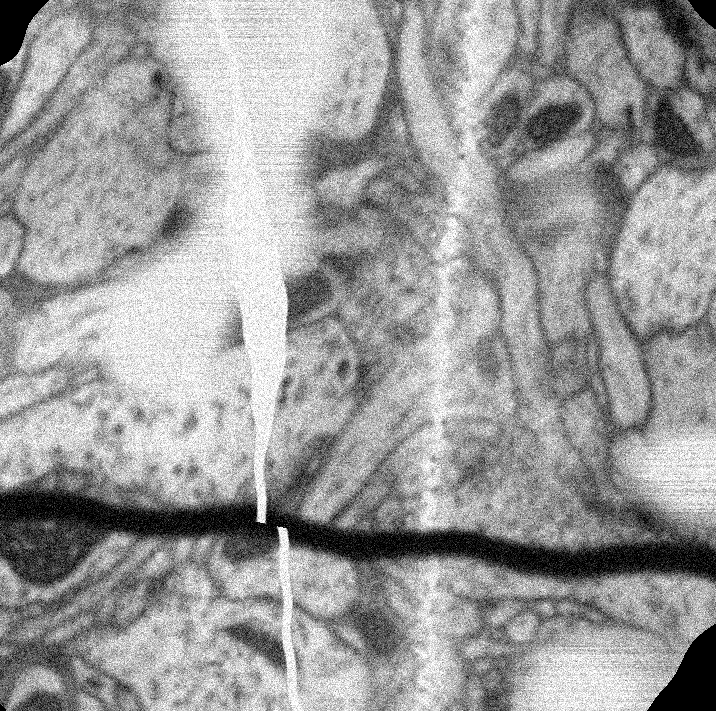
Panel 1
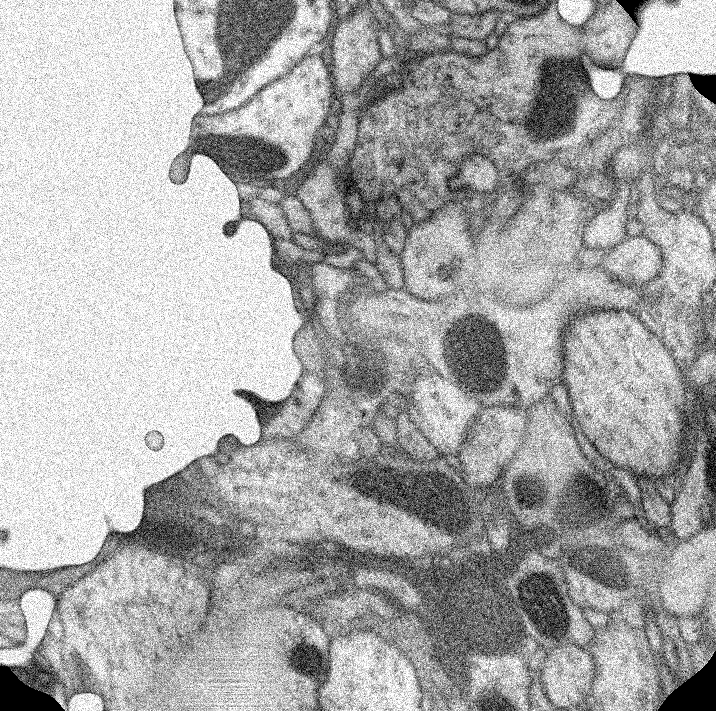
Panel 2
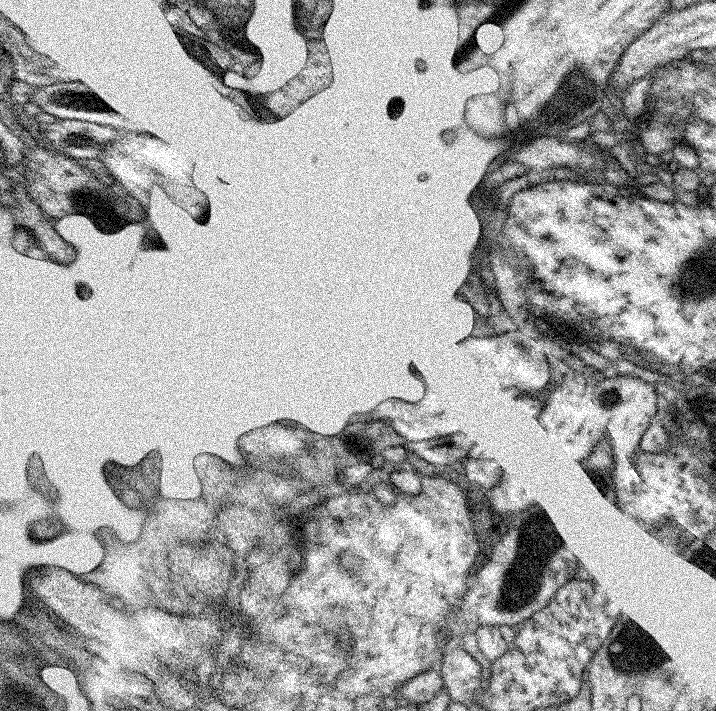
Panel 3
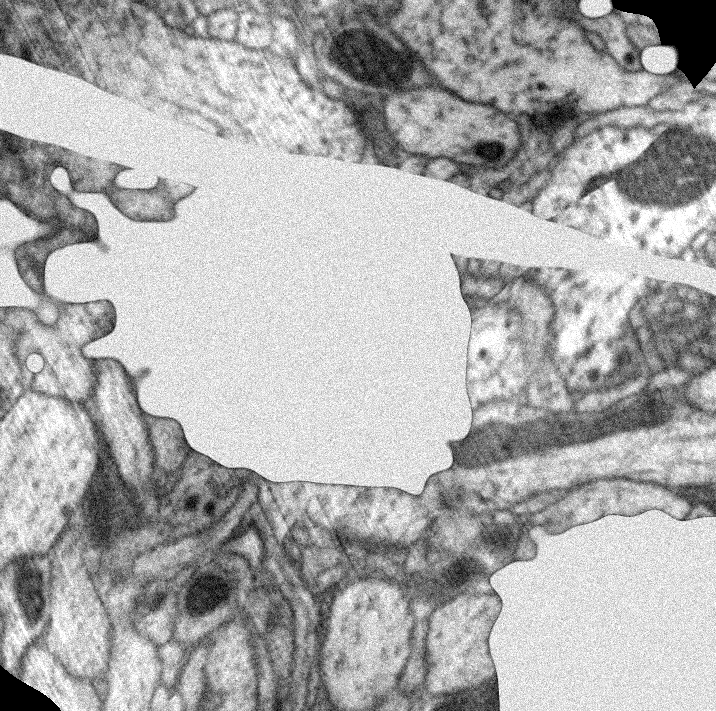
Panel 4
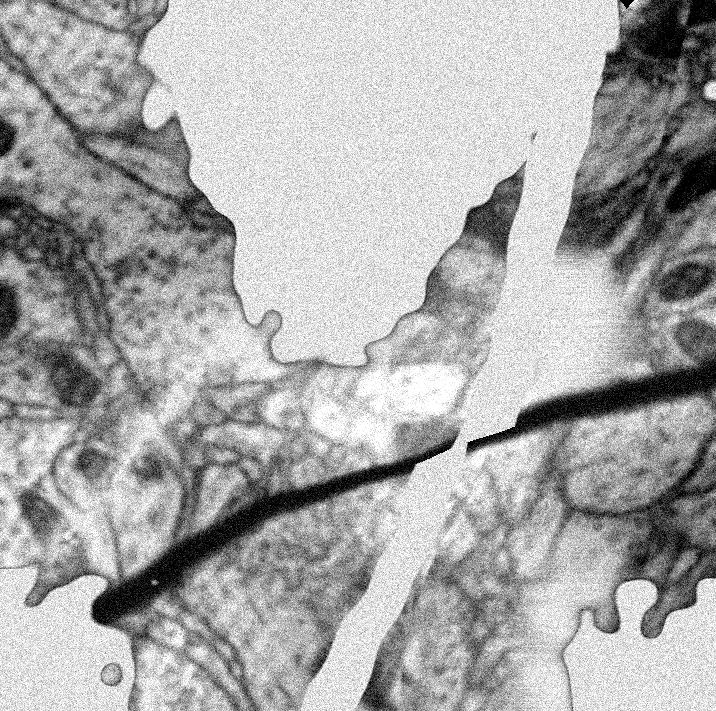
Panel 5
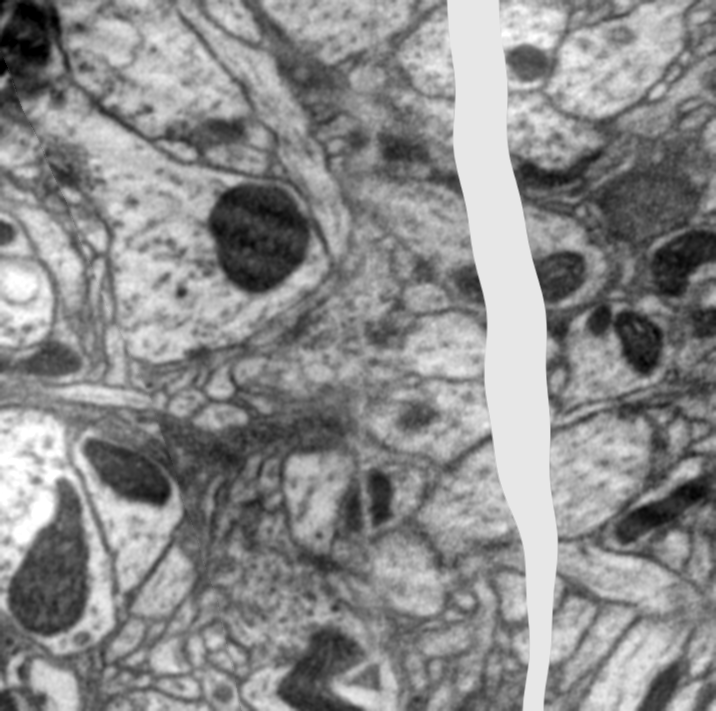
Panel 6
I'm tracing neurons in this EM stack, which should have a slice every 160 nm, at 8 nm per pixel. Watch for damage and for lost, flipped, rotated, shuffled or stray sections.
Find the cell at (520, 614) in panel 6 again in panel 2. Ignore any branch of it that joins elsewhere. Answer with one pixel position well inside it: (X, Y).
(638, 261)

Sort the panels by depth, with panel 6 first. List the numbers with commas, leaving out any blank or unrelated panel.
6, 2, 5, 1, 4, 3

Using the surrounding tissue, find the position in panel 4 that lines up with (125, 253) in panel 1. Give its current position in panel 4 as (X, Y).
(567, 514)

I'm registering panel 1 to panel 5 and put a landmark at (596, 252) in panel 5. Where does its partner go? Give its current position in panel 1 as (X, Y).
(413, 131)

